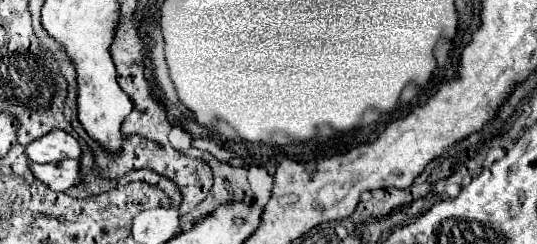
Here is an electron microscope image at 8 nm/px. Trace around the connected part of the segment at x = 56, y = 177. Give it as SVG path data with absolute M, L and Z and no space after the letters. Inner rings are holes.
M60 160L50 164L30 164L30 172L54 192L64 192L80 182L78 160Z

